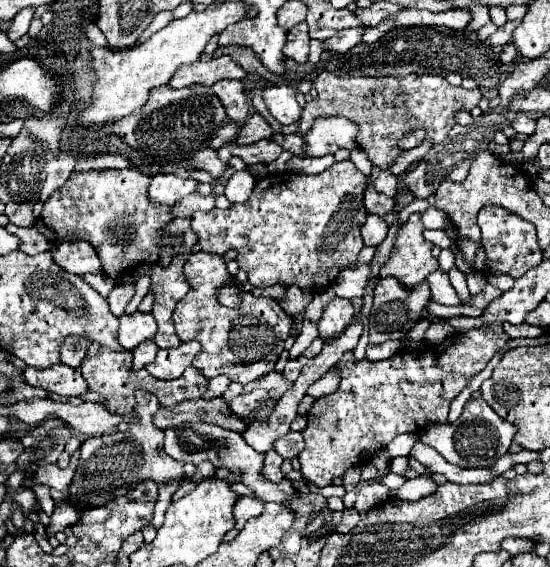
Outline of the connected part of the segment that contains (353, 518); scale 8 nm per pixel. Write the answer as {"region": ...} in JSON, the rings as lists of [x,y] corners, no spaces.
{"region":[[[344,509],[342,511],[342,523],[336,527],[336,531],[338,533],[350,533],[364,517],[366,517],[366,513],[360,513],[360,511],[356,511],[356,509]]]}

